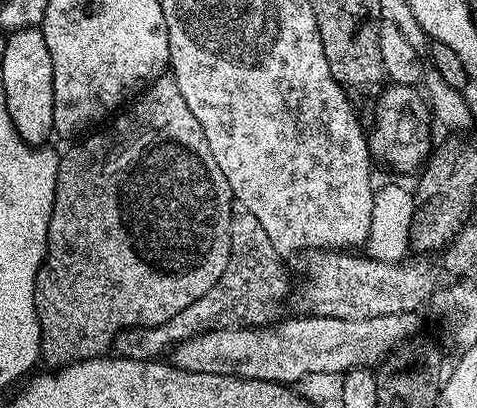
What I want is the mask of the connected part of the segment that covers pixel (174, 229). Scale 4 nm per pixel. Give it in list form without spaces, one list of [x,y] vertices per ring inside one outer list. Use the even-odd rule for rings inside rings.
[[[164,75],[146,86],[131,104],[119,111],[124,113],[116,112],[110,118],[107,124],[111,125],[105,126],[100,133],[92,132],[84,136],[75,143],[80,145],[73,146],[59,159],[55,199],[51,204],[51,219],[45,242],[45,262],[35,274],[35,306],[39,326],[43,332],[39,356],[42,364],[47,367],[62,367],[72,365],[74,361],[88,361],[94,357],[102,357],[110,350],[107,348],[118,333],[126,334],[136,329],[154,329],[156,325],[182,318],[183,312],[193,303],[197,303],[197,299],[201,299],[205,291],[213,288],[221,279],[221,275],[225,275],[225,267],[229,267],[233,200],[231,188],[225,175],[221,175],[221,167],[217,167],[216,161],[213,160],[213,151],[209,151],[209,143],[205,143],[205,131],[201,131],[201,123],[197,123],[193,111],[189,111],[185,98],[181,95],[181,87],[177,87],[174,76]]]

